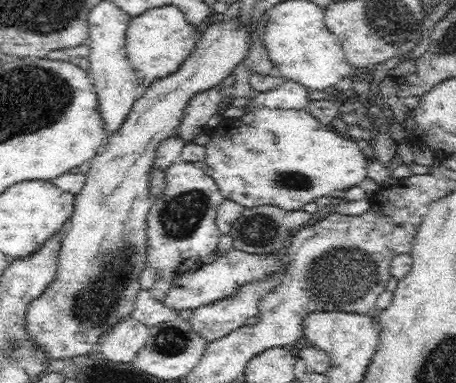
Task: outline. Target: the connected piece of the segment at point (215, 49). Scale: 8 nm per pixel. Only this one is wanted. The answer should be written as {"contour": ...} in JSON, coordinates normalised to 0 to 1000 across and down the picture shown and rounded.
{"contour":[[[520,47],[500,57],[485,55],[469,60],[467,55],[461,60],[452,78],[441,84],[439,107],[428,115],[425,131],[421,131],[417,146],[404,157],[386,188],[342,206],[333,219],[327,219],[322,230],[311,235],[311,248],[294,264],[292,279],[285,285],[281,303],[272,311],[261,339],[248,345],[235,360],[237,373],[228,381],[228,392],[213,399],[211,407],[197,418],[195,444],[186,452],[189,470],[184,486],[175,493],[175,501],[164,509],[162,554],[147,587],[149,595],[143,603],[140,621],[136,624],[136,648],[129,653],[127,705],[121,726],[92,765],[92,773],[86,773],[79,783],[70,786],[57,820],[57,856],[53,859],[59,862],[61,875],[101,919],[105,935],[143,935],[145,940],[154,940],[160,930],[180,930],[202,922],[204,914],[215,909],[221,885],[241,872],[246,856],[250,856],[268,830],[289,822],[298,773],[309,757],[307,715],[325,700],[320,658],[325,650],[322,572],[331,540],[336,538],[336,517],[327,504],[329,454],[333,454],[333,439],[340,436],[338,423],[342,413],[342,392],[346,392],[346,381],[351,381],[355,366],[364,366],[364,360],[373,360],[373,355],[386,350],[384,339],[395,329],[397,308],[401,305],[401,292],[408,277],[412,277],[412,266],[417,266],[430,245],[439,245],[439,240],[452,240],[452,235],[461,235],[461,230],[469,230],[469,225],[487,225],[487,209],[491,209],[502,193],[511,193],[513,172],[522,172],[522,167],[533,162],[535,151],[539,151],[539,141],[544,141],[544,131],[548,131],[548,117],[553,117],[548,76],[550,73],[544,73],[544,65],[535,65],[535,60],[522,55]]]}

